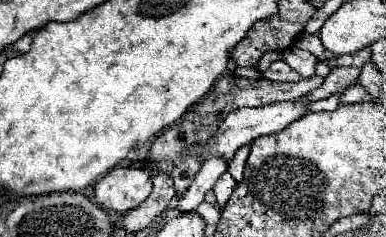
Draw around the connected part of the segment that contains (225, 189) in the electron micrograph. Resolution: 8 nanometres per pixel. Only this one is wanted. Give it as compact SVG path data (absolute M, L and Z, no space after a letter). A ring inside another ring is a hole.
M227 171L227 173L223 173L221 177L219 177L219 181L215 183L215 187L213 187L213 193L215 193L215 197L217 197L217 201L219 201L219 205L223 207L225 203L227 203L227 199L229 199L229 195L231 195L231 191L233 191L233 187L237 185L237 181L231 177L231 173Z

